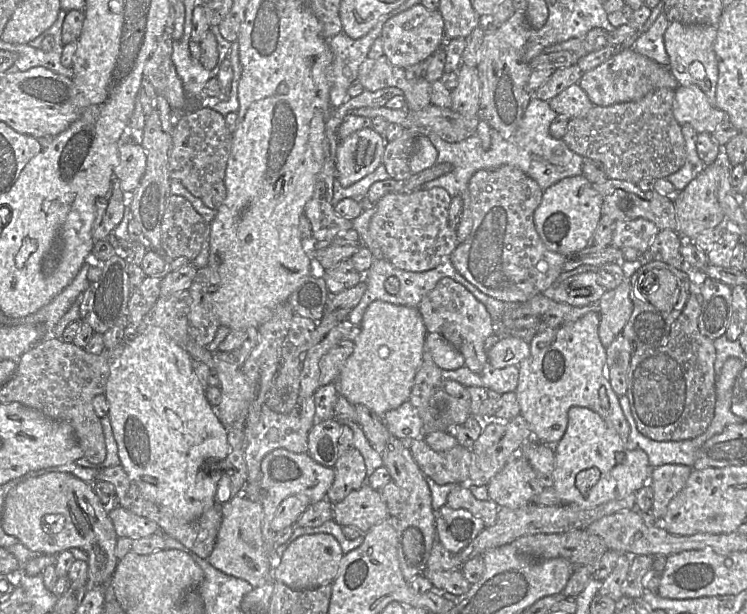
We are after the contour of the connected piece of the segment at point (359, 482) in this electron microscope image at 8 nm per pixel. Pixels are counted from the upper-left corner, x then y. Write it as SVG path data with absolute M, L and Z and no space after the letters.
M355 447L340 454L333 469L334 481L326 495L332 503L342 501L351 491L361 488L367 481L363 456Z

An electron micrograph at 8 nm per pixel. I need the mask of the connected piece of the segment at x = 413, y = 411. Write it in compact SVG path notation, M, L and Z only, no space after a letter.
M409 400L398 408L389 410L383 420L391 435L402 441L411 441L423 436L423 422L418 410Z

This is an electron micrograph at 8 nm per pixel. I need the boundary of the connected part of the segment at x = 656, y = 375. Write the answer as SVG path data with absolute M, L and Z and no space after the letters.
M695 284L683 311L671 327L667 343L632 355L627 396L639 432L654 441L694 439L707 430L714 417L716 349L713 340L699 331L700 313Z

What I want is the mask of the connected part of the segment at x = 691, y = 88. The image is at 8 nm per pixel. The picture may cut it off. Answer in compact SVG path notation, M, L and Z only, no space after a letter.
M695 84L678 86L675 90L673 115L681 126L689 124L698 134L712 133L720 123L727 120L727 114L722 110L711 106L706 94Z

